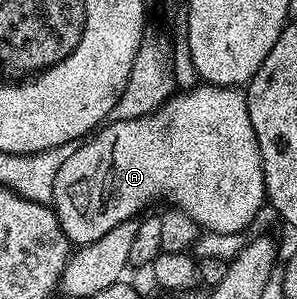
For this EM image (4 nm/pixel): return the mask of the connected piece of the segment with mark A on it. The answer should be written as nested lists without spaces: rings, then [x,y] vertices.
[[[198,84],[192,90],[176,92],[171,95],[163,106],[154,114],[149,114],[147,118],[138,120],[122,120],[121,122],[109,121],[101,125],[87,140],[81,141],[76,147],[74,156],[66,159],[66,164],[58,171],[58,176],[54,176],[52,185],[51,207],[58,216],[58,224],[62,224],[62,232],[68,237],[69,243],[77,247],[90,244],[98,240],[98,236],[106,236],[110,228],[118,228],[126,220],[140,216],[140,213],[151,204],[155,198],[164,198],[167,194],[172,194],[180,186],[180,170],[176,167],[176,142],[172,139],[172,134],[168,131],[168,122],[192,122],[192,206],[190,213],[193,221],[205,231],[214,233],[240,234],[255,220],[260,214],[260,209],[266,206],[266,195],[264,192],[264,169],[262,168],[262,156],[258,148],[258,140],[254,136],[254,124],[250,124],[250,108],[248,107],[248,96],[243,89],[234,86],[213,86],[211,84]]]

